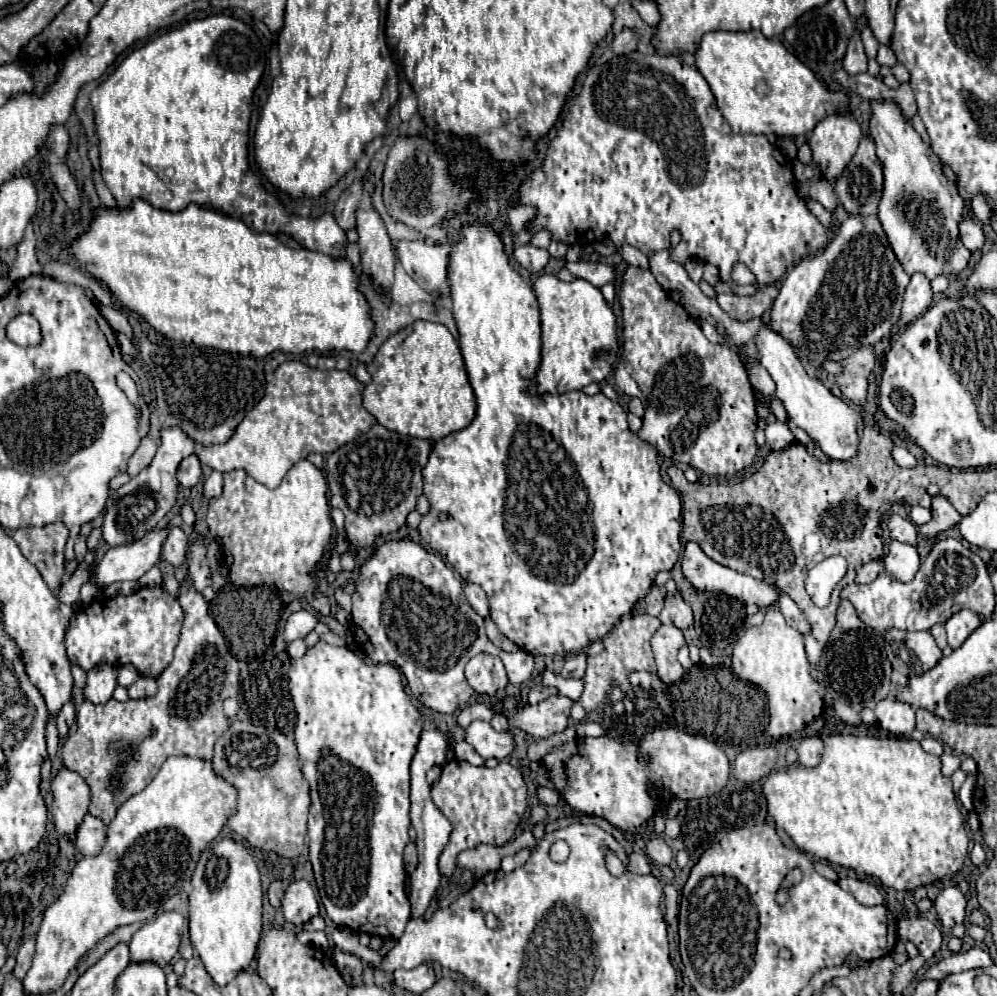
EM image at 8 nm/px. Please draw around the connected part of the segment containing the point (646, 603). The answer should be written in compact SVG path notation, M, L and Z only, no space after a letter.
M653 586L651 592L647 594L647 598L637 604L637 608L641 608L643 612L647 612L649 616L659 616L659 612L663 610L663 594L659 592L659 588Z

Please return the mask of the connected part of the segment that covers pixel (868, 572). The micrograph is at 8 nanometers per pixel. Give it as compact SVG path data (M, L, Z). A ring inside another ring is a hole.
M881 560L869 562L869 564L865 564L865 566L859 568L855 582L857 582L857 584L869 584L869 582L873 582L873 580L879 576L881 570L883 570L883 562L881 562Z

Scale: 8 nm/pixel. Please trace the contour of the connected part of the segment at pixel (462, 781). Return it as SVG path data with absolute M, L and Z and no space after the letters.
M451 760L443 766L439 782L431 788L435 806L451 824L451 836L439 856L439 872L451 876L455 872L455 856L477 844L507 844L527 810L527 786L519 766L499 762L495 768L471 766L465 760Z

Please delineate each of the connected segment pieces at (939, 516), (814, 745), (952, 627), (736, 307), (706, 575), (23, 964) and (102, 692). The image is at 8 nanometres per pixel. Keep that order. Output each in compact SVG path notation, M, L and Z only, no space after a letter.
M935 496L933 498L931 512L933 512L931 522L927 522L925 526L919 526L919 534L923 538L935 538L939 532L949 530L949 528L953 528L955 524L961 522L961 514L943 496Z
M805 736L797 744L797 754L799 754L799 764L805 768L815 768L821 762L823 754L823 740L819 736Z
M959 610L955 612L947 622L945 622L945 630L947 630L947 644L955 650L959 648L967 636L981 624L979 616L973 610Z
M765 286L757 290L753 296L735 296L735 294L719 294L717 302L719 306L735 320L751 320L763 316L767 308L771 308L771 302L775 300L777 288Z
M687 542L685 544L685 550L683 550L683 560L681 560L681 566L683 566L683 574L685 578L697 588L697 590L709 590L709 592L723 592L743 604L757 604L759 608L769 608L773 606L777 600L779 600L779 592L773 584L765 582L765 580L757 580L753 576L747 576L747 574L739 574L727 566L721 566L717 562L713 562L695 542Z
M25 940L19 948L19 954L17 954L17 964L15 964L15 970L13 970L13 976L17 980L23 980L29 966L31 966L31 960L33 960L33 952L35 952L35 940Z
M103 664L95 666L87 672L87 686L85 686L85 698L95 704L105 704L111 700L113 690L117 688L117 668Z

